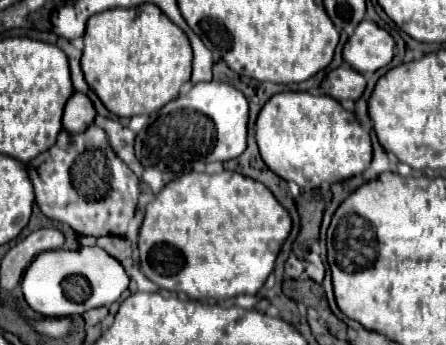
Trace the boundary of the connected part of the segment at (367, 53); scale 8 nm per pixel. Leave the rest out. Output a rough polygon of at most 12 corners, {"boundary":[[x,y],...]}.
{"boundary":[[364,20],[344,46],[358,72],[394,58],[394,38]]}

